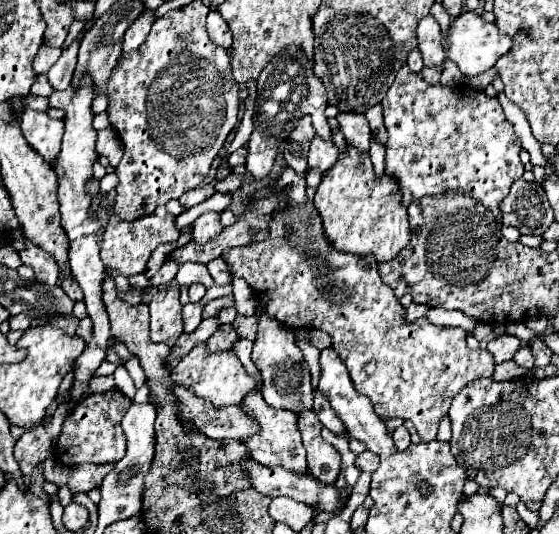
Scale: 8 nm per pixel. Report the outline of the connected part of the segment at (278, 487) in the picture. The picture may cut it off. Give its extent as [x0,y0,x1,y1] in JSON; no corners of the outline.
[241,456,339,512]

